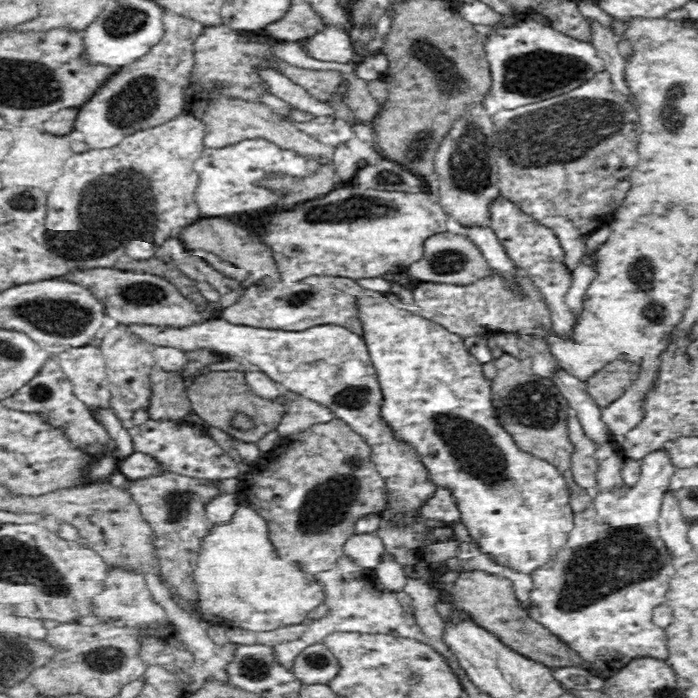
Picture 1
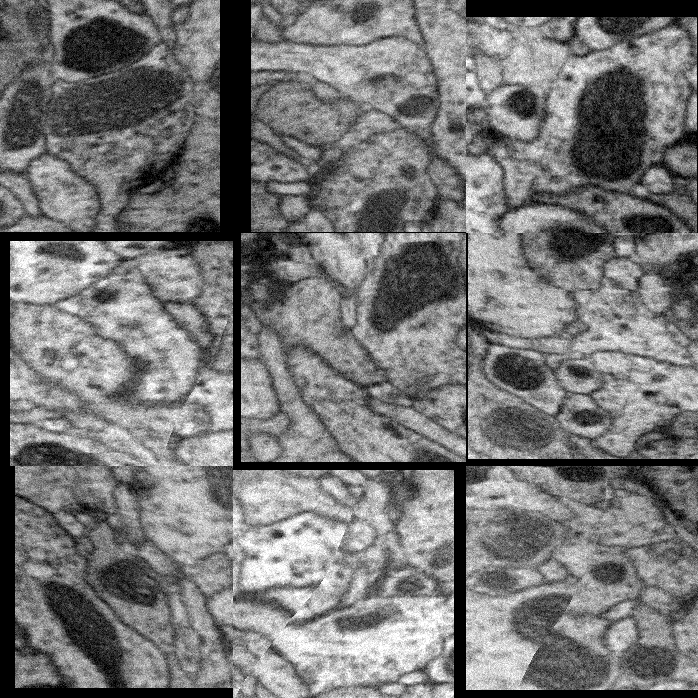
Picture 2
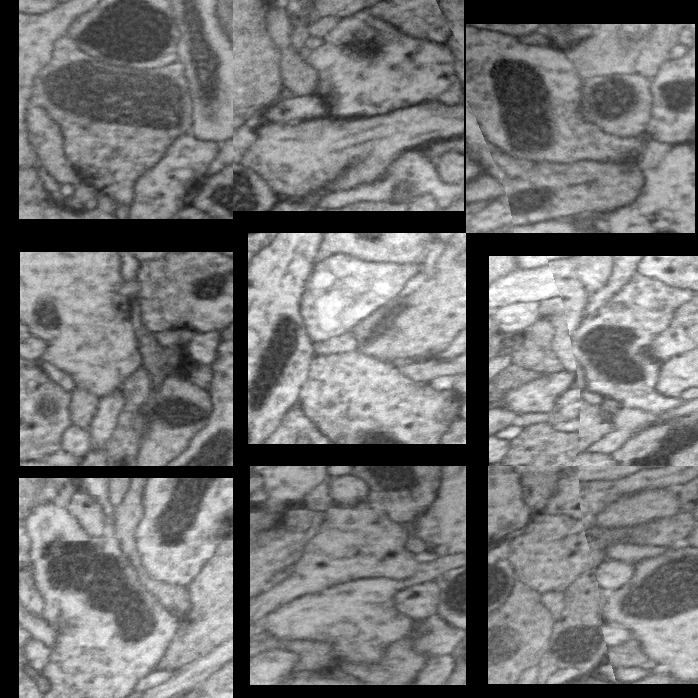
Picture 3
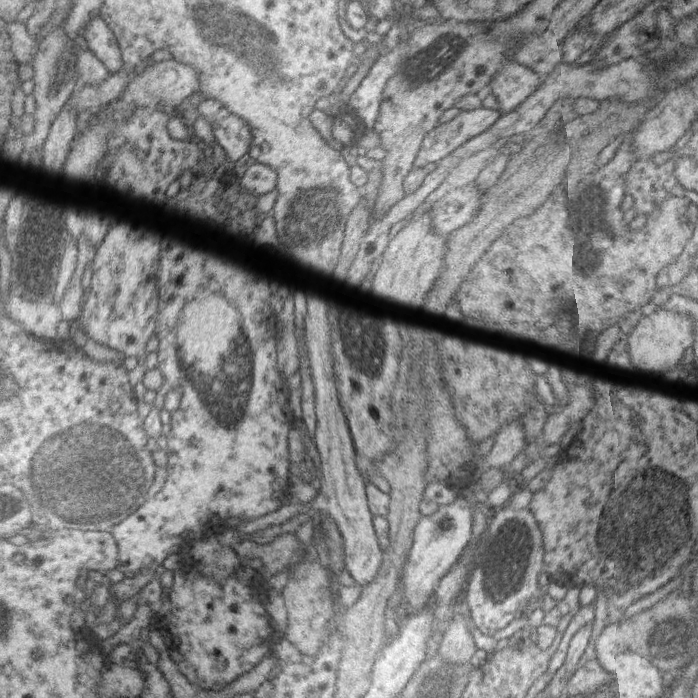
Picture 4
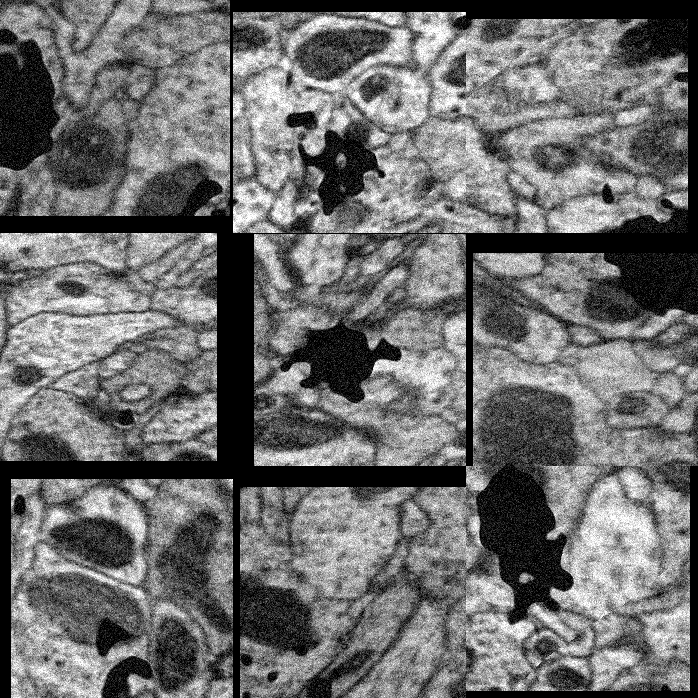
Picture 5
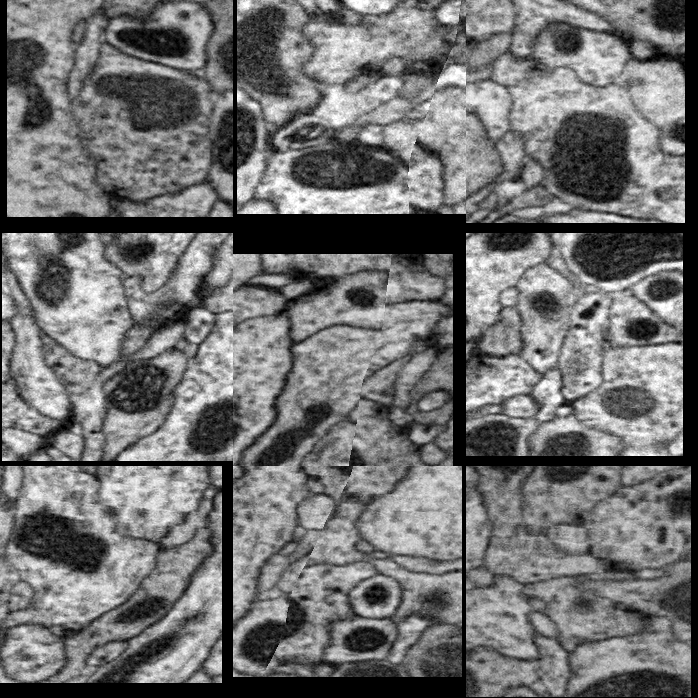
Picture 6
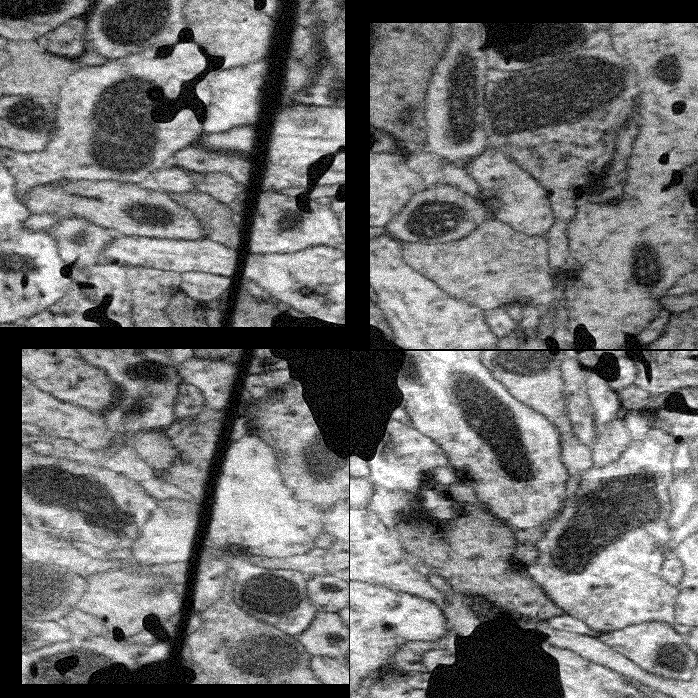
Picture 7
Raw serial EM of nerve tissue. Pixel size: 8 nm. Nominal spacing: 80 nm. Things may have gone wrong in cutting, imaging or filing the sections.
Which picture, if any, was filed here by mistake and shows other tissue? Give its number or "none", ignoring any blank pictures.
4

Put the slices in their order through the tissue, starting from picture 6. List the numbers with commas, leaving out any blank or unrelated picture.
6, 5, 1, 2, 7, 3

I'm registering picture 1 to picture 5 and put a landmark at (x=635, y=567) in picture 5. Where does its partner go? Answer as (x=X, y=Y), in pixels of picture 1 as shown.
(x=223, y=584)

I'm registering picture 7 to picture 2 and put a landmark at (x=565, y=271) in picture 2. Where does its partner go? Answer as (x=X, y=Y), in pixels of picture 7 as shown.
(x=321, y=483)

